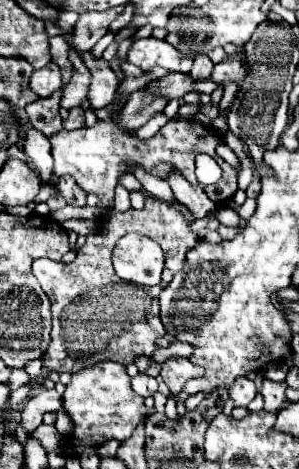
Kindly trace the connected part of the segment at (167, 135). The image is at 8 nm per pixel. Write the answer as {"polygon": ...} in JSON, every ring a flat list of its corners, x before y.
{"polygon":[[104,119,98,121,94,127,82,127,74,131,62,129,50,137,50,143,54,157,54,177,74,177,82,189,86,189,88,193,98,193,102,197,100,207,112,207,114,187,118,183,118,177,126,173,128,159,140,161,146,167,146,171,156,177,166,175,170,167,178,167,178,171,182,171,182,175,186,175,186,179,190,179,190,183,196,185,198,179,194,175,194,159,200,153,216,157,214,147,218,139,212,127,202,127,188,119,170,119,152,139,140,141,132,133,126,133,120,127,116,127,112,119]]}

